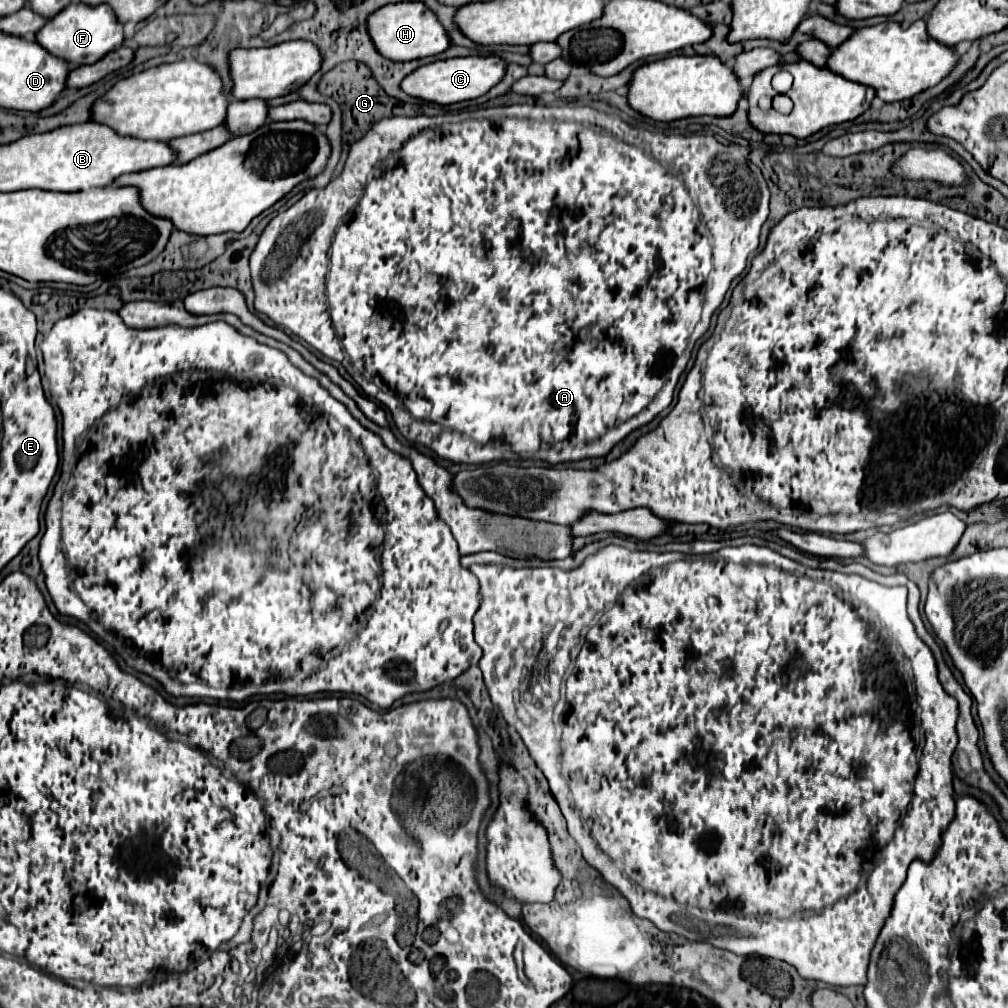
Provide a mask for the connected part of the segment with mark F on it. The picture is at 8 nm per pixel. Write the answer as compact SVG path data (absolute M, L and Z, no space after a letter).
M70 4L66 10L56 14L38 34L36 42L42 44L54 56L64 58L70 68L94 64L124 42L124 24L116 18L114 10L108 4L88 6L88 4Z

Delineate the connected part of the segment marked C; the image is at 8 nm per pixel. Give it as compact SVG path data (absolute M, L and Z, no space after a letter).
M466 56L466 58L436 60L432 64L420 66L410 76L406 76L402 82L402 90L410 96L446 106L446 104L484 96L490 88L502 82L502 78L506 76L506 68L508 68L508 62L502 60L500 56Z

